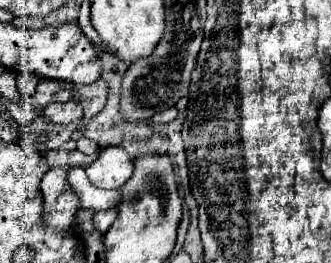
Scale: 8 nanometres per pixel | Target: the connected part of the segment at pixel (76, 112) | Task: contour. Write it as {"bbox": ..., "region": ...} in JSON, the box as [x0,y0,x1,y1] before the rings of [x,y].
{"bbox":[44,102,82,124],"region":[[[50,102],[44,106],[44,118],[54,124],[70,124],[82,118],[82,108],[78,102]]]}

